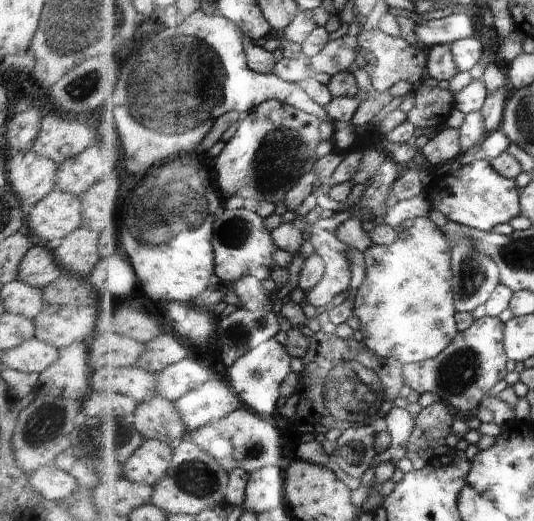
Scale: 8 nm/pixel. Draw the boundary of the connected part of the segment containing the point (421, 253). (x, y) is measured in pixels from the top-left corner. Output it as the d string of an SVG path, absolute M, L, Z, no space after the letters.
M418 219L404 235L390 247L374 245L366 251L368 279L358 293L356 315L364 323L366 343L378 355L422 363L446 351L460 333L452 289L452 247L432 219Z

